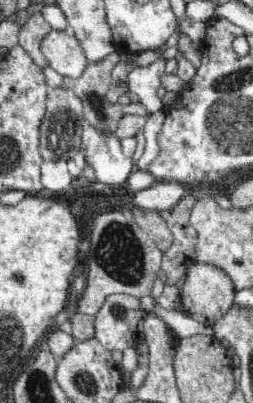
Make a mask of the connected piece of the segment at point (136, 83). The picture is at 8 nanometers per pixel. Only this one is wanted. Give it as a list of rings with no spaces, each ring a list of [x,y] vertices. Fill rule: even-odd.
[[[159,55],[149,66],[136,66],[125,76],[130,91],[139,97],[140,103],[149,113],[155,113],[164,108],[157,97],[157,91],[162,86],[159,78],[165,73],[167,61],[164,55]]]

